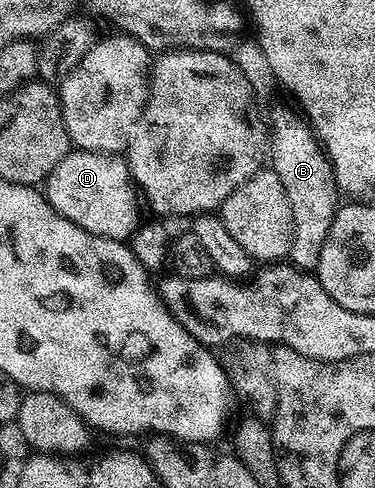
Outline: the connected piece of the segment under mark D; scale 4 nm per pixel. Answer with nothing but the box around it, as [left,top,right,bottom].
[44,150,140,242]

